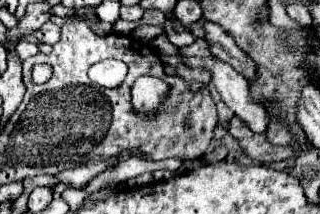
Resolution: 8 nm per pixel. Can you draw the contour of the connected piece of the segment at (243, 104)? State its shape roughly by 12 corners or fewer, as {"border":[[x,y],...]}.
{"border":[[181,57],[205,67],[225,105],[253,133],[269,115],[249,95],[249,81],[225,61]]}

